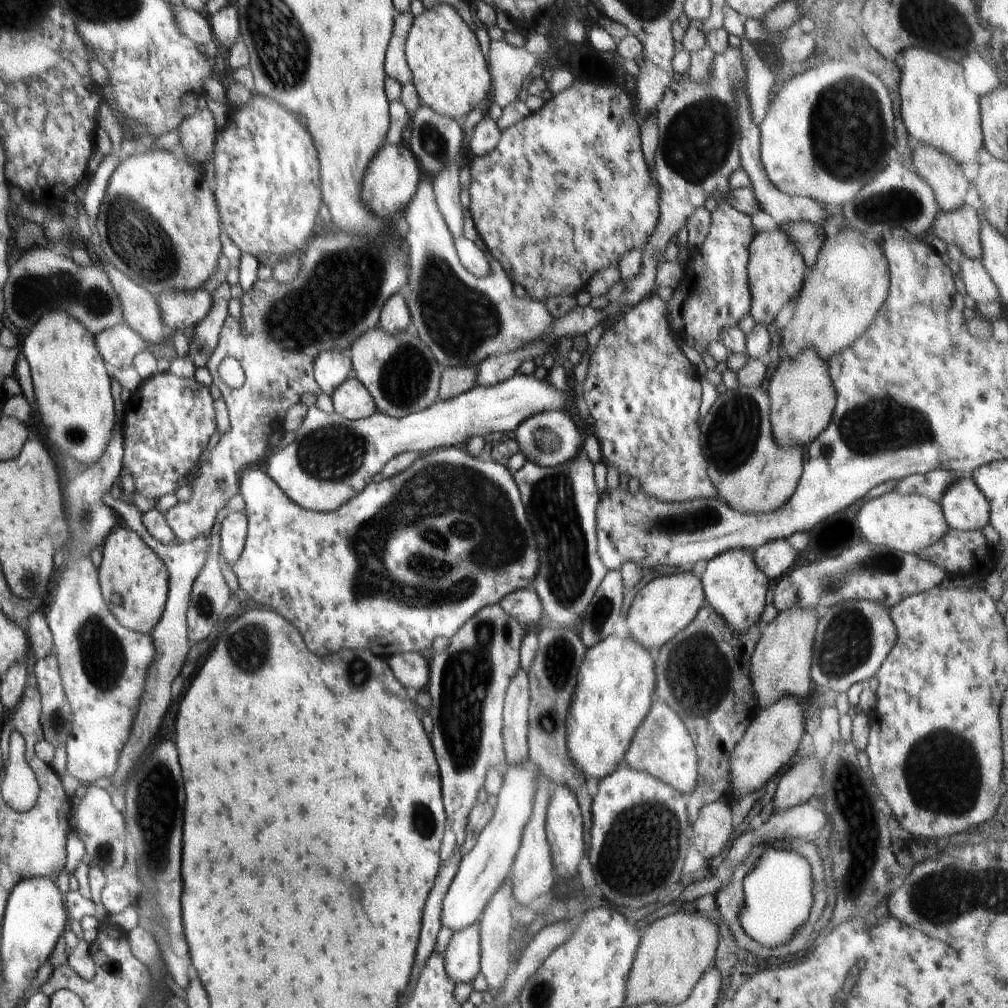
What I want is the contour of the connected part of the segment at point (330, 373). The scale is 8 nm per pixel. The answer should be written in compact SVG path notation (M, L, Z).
M330 349L321 352L313 362L313 375L322 393L332 393L352 372L353 364L347 352Z

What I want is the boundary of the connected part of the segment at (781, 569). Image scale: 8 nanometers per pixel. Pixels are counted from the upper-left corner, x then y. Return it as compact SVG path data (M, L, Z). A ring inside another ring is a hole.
M780 539L755 548L753 560L769 580L776 582L776 578L780 578L792 568L797 554L788 539Z

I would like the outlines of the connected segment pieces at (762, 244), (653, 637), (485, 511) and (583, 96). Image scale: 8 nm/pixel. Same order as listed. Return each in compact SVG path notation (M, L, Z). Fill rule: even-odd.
M782 228L769 234L756 233L749 246L747 264L748 288L751 296L750 316L756 325L768 327L778 311L799 294L805 281L807 266L794 243Z
M692 572L662 576L637 590L626 615L628 635L642 648L656 652L660 647L684 630L705 604L701 580Z
M462 447L435 448L421 454L406 470L380 483L370 481L362 492L354 495L337 511L319 513L302 508L267 475L263 467L250 468L241 473L239 490L245 498L247 513L247 539L240 560L232 568L241 590L246 590L256 604L264 604L280 612L290 624L296 626L310 652L326 656L344 648L366 648L380 658L403 652L428 654L435 638L451 639L459 628L468 622L484 606L499 604L511 592L533 586L540 559L534 520L526 514L521 496L510 470L504 465L473 457Z
M574 80L570 88L545 101L540 110L530 112L524 120L501 131L501 137L496 148L484 156L476 156L473 162L470 162L470 172L471 179L468 190L470 216L476 227L476 232L487 246L488 256L492 256L500 262L500 266L512 283L517 282L523 286L528 297L541 303L550 297L576 296L584 290L588 279L594 273L609 266L618 267L620 258L626 252L644 248L655 231L658 219L660 219L659 185L653 176L653 171L648 168L647 160L642 152L641 128L633 103L630 102L623 86L604 82L604 80L586 80L585 82L584 80Z

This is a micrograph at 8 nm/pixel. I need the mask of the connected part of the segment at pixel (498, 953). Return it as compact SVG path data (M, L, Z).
M507 877L498 887L494 896L488 901L479 918L479 937L481 944L479 965L488 983L488 990L493 992L494 995L501 991L503 984L507 981L507 971L512 966L510 962L509 938L513 928L511 910L515 904L514 881L512 877Z

